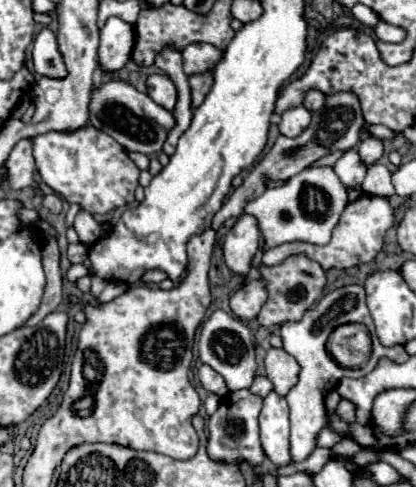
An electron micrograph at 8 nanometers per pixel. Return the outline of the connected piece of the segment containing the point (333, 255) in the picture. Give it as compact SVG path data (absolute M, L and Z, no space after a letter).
M362 194L358 200L354 200L346 206L346 210L342 212L340 224L336 224L336 228L332 232L332 240L326 246L312 246L312 244L304 244L304 242L282 244L282 246L276 246L276 248L264 252L262 264L264 266L278 266L280 262L284 262L292 254L306 254L308 258L312 258L314 262L324 266L324 270L354 268L354 266L366 264L366 262L376 258L376 254L384 246L384 236L392 226L394 226L394 208L390 206L388 198Z

